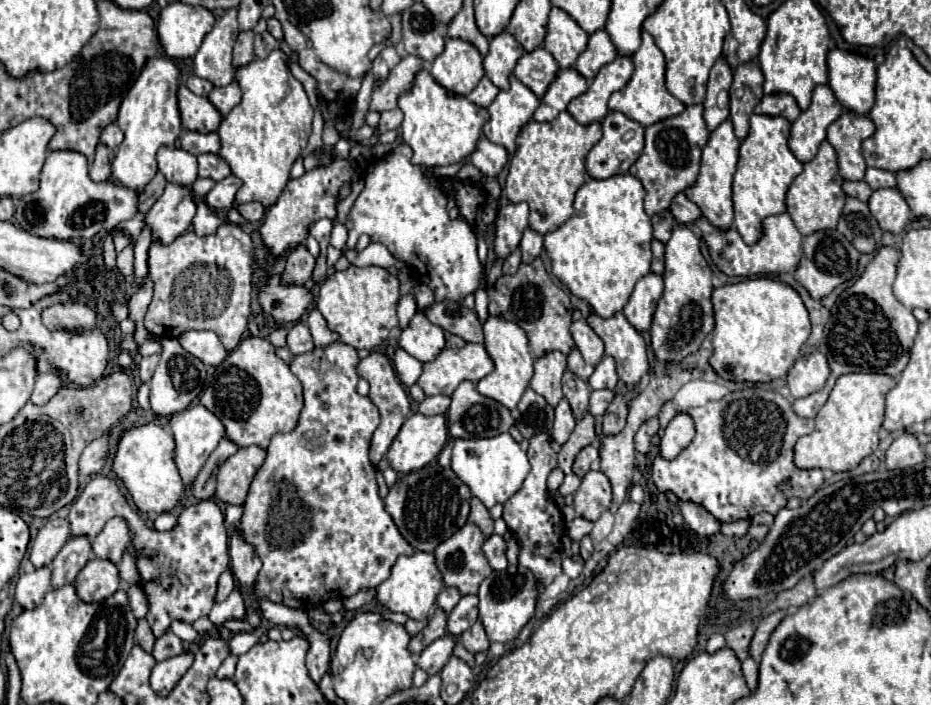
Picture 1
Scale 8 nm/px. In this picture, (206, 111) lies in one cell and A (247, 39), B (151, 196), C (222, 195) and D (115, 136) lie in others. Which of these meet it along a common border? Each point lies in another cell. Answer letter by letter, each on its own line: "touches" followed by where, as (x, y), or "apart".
A: apart
B: apart
C: apart
D: apart

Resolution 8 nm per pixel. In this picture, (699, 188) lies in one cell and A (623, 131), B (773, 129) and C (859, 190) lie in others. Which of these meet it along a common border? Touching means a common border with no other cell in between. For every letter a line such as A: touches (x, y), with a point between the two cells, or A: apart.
A: apart
B: touches (731, 184)
C: apart

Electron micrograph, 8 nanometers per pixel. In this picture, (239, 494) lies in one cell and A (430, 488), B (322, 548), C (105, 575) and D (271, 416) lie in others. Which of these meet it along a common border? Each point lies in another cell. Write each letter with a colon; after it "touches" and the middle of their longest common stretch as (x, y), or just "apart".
A: apart
B: touches (255, 476)
C: apart
D: touches (252, 445)

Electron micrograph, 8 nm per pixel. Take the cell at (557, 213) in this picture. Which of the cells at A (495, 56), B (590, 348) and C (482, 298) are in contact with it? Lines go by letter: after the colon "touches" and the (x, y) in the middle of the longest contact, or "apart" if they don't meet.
A: apart
B: apart
C: apart

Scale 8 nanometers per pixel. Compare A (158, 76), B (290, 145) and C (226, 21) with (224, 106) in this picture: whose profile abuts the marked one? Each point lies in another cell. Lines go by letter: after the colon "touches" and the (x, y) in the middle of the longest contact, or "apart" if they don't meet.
A: apart
B: touches (239, 100)
C: touches (224, 85)

